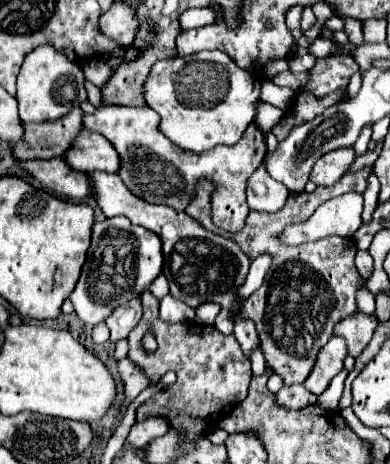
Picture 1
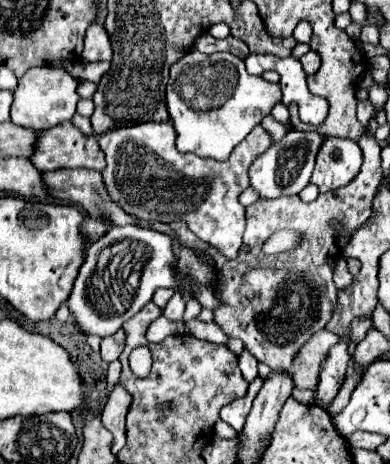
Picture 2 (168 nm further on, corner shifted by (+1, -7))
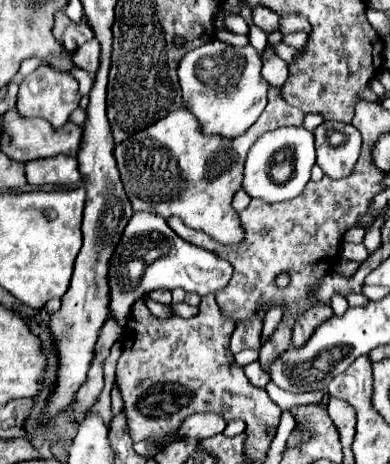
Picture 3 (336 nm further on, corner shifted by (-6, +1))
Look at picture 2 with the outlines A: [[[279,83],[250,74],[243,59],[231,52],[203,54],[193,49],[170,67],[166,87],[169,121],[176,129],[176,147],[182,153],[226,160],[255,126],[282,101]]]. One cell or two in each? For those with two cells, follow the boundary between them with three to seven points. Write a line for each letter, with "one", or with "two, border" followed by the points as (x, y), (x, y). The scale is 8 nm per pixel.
A: one

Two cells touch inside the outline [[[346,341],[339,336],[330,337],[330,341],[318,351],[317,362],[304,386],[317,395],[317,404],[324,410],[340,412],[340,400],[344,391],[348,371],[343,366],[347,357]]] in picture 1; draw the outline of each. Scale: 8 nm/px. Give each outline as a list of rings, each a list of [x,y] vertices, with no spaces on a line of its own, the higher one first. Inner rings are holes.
[[[339,336],[330,337],[318,351],[317,362],[305,380],[304,386],[309,392],[318,396],[327,390],[332,379],[344,369],[343,361],[347,355],[346,341]]]
[[[344,368],[332,379],[332,383],[317,397],[317,404],[324,410],[340,412],[340,400],[344,391],[344,382],[348,371]]]

